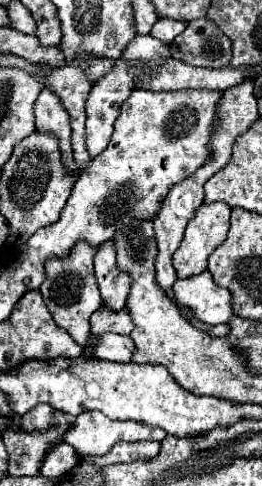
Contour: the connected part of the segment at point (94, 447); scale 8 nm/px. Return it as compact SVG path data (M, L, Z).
M85 411L77 417L75 427L65 435L65 443L85 455L105 455L117 441L163 441L165 431L135 421L107 419L99 411Z

